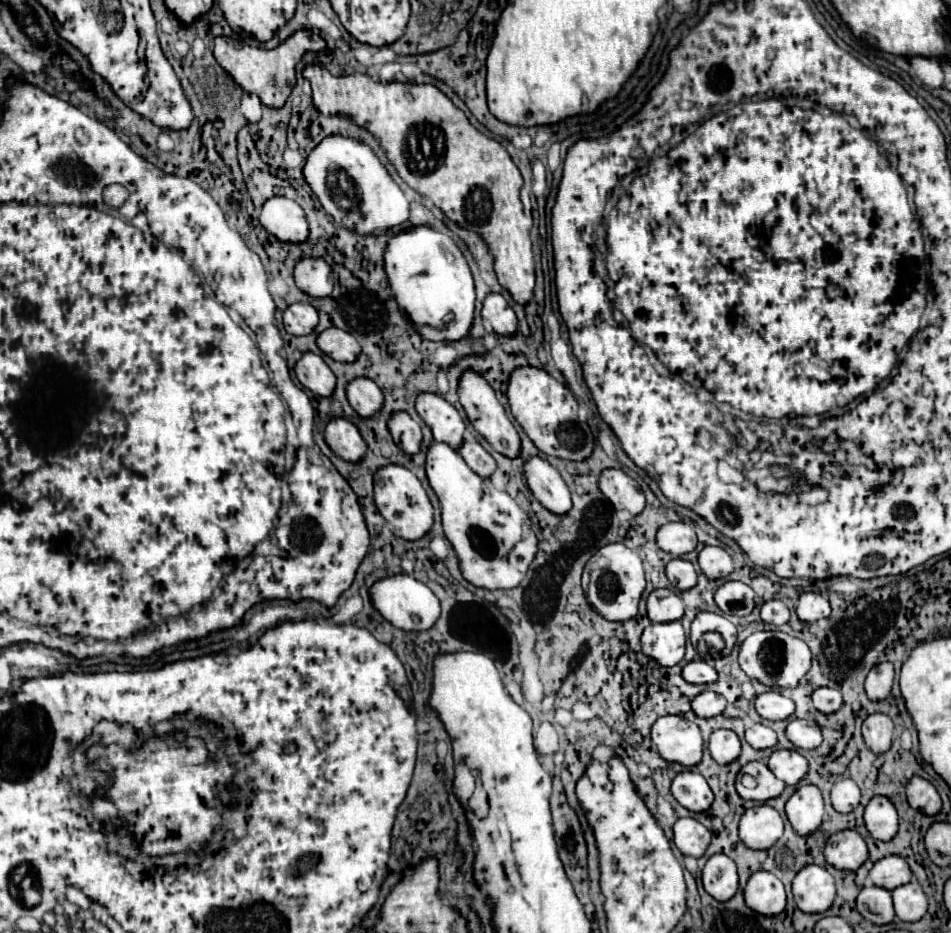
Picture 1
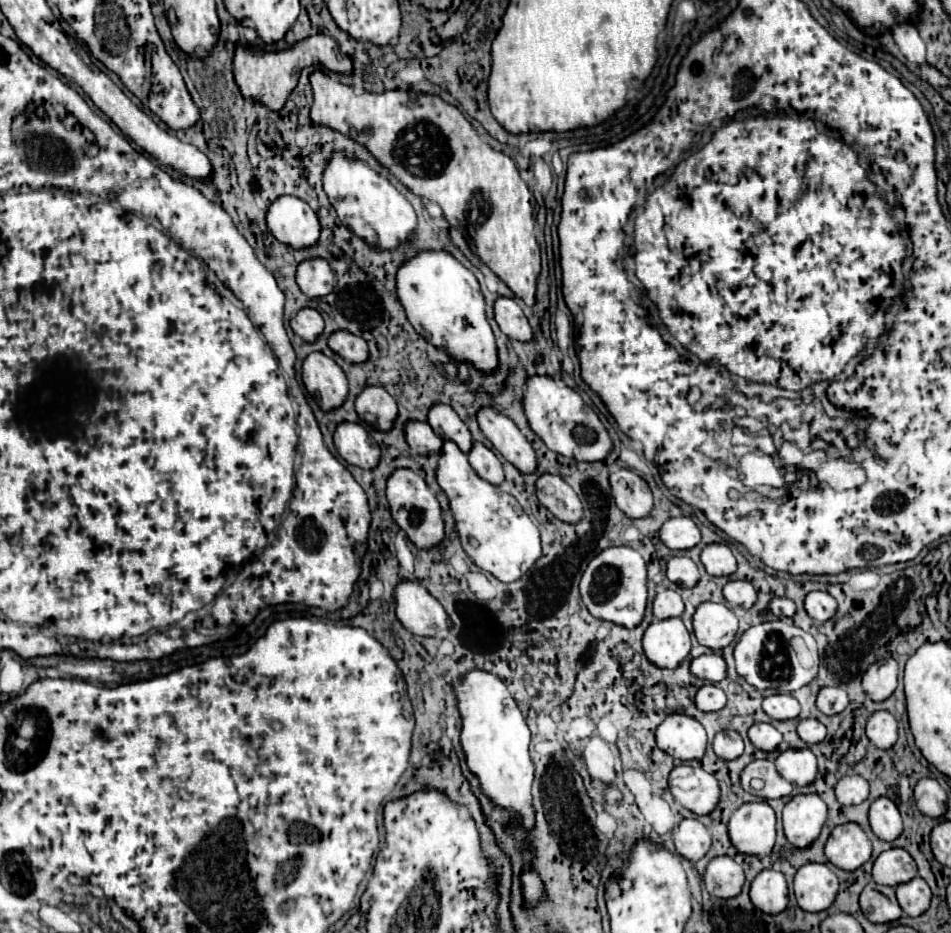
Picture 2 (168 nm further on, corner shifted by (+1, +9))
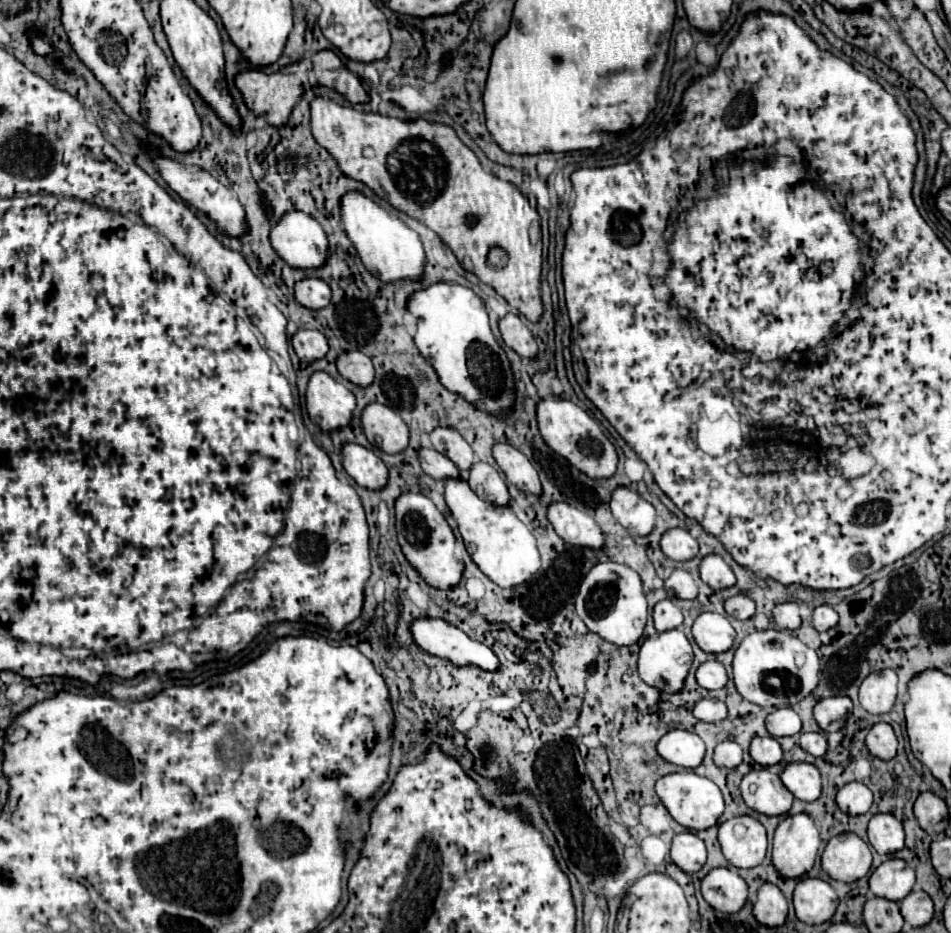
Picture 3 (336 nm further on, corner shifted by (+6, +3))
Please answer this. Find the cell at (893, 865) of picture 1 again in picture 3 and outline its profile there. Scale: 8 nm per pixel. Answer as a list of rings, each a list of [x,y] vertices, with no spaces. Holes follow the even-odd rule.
[[[888,859],[870,875],[870,891],[890,901],[904,899],[914,887],[914,869],[902,859]]]

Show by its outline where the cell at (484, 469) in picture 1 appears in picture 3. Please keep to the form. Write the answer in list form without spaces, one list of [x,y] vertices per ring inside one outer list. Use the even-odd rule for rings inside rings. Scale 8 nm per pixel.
[[[478,461],[472,465],[470,475],[468,475],[468,485],[472,487],[472,491],[478,497],[482,497],[484,501],[490,501],[494,505],[508,505],[508,501],[510,501],[504,479],[488,463]]]

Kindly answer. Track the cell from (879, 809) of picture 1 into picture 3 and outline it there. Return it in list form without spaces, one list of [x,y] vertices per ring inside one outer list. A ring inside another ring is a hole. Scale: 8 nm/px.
[[[876,813],[868,823],[868,839],[880,855],[892,855],[904,847],[902,823],[892,813]]]

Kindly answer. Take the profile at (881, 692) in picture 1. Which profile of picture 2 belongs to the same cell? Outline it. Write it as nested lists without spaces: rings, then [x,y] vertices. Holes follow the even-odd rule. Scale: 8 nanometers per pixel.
[[[885,659],[873,663],[863,675],[863,689],[871,701],[885,701],[897,687],[897,661]]]

